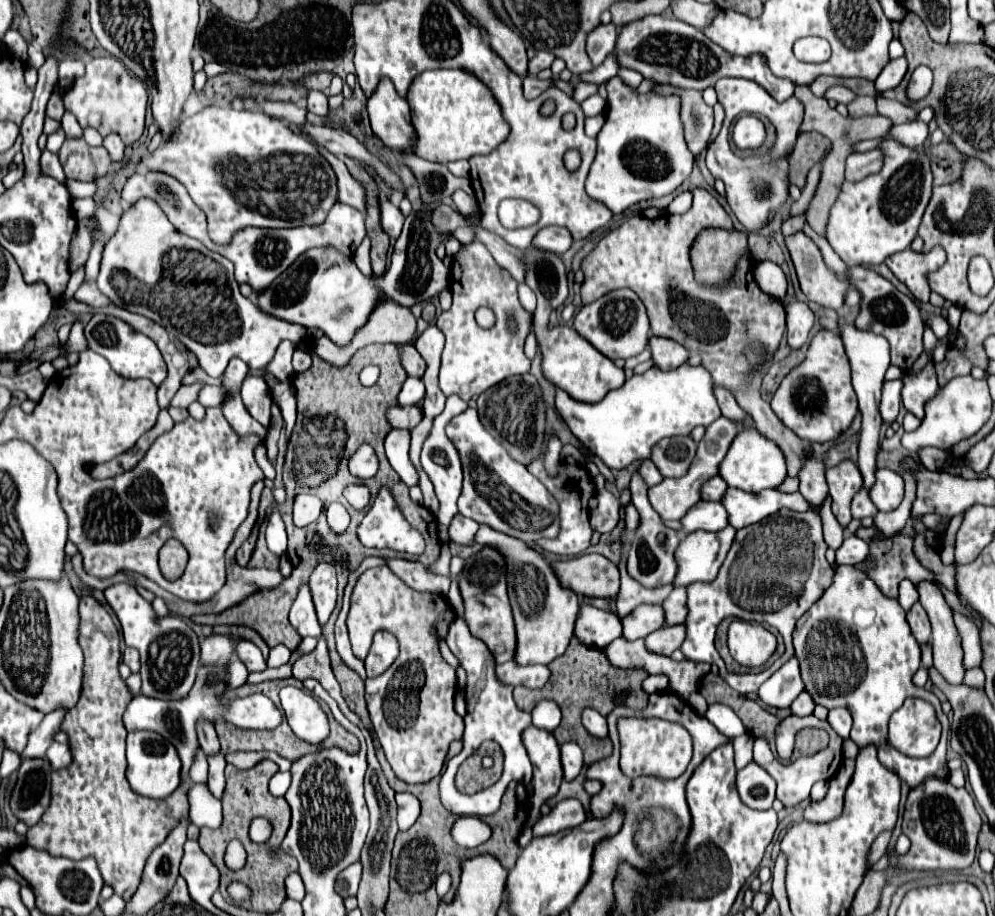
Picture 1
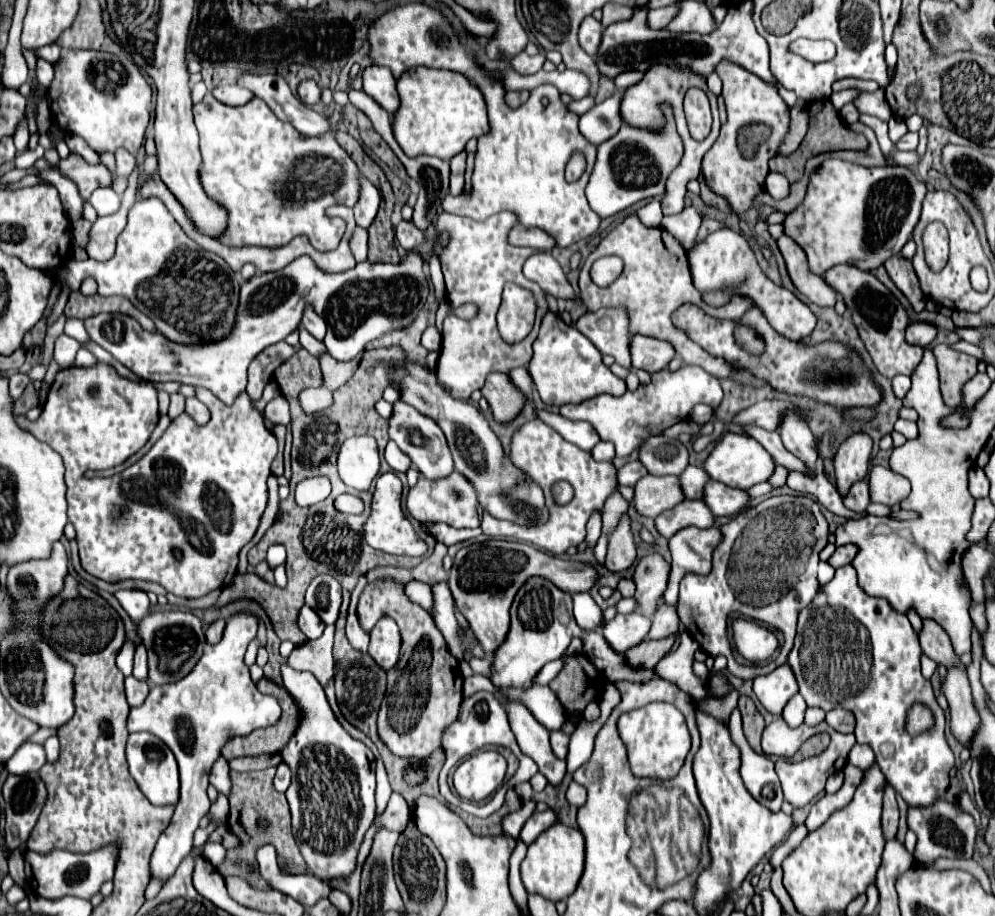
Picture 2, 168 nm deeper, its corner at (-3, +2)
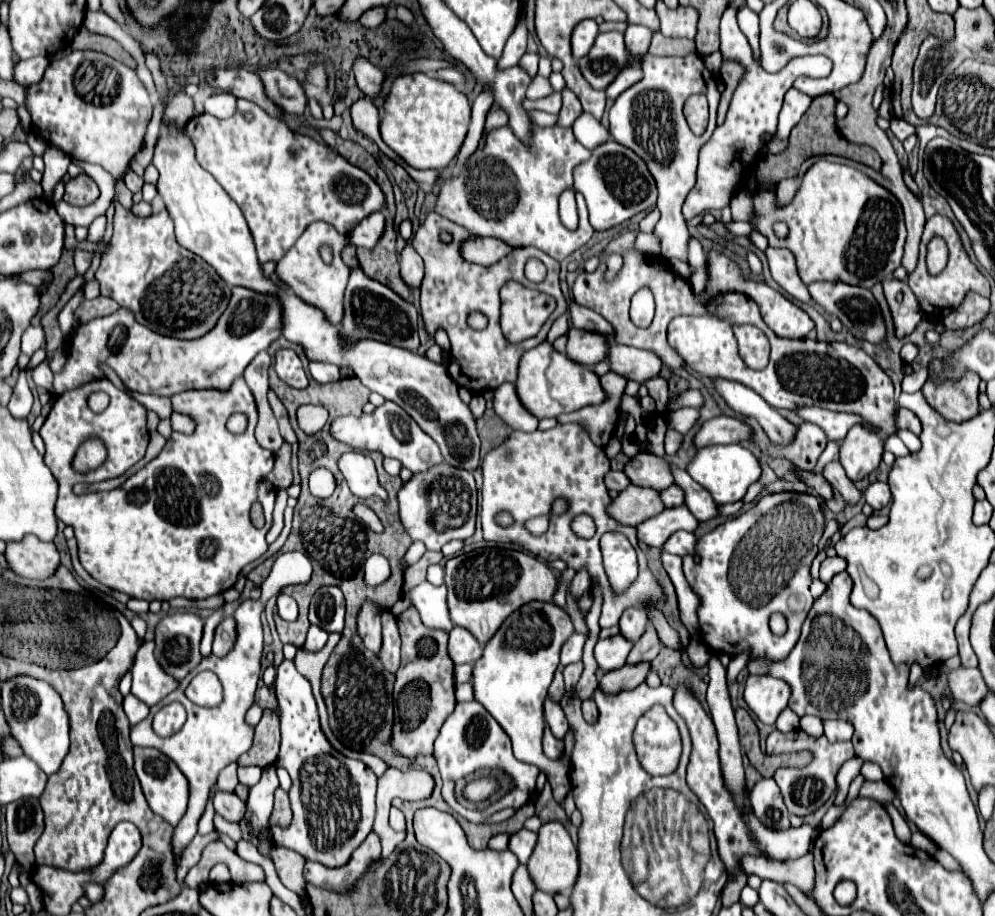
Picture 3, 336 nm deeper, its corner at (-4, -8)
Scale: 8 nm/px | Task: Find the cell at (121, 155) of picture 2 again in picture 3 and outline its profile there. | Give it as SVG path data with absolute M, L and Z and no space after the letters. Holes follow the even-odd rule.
M128 170L128 174L124 176L124 184L126 184L126 188L128 188L132 194L136 194L136 192L142 190L144 180L142 180L134 170Z

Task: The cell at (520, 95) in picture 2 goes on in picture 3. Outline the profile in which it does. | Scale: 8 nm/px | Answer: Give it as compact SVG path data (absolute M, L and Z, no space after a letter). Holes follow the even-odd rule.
M492 106L492 108L488 110L488 114L486 114L484 132L488 134L488 132L492 132L492 130L496 130L496 128L502 128L502 126L506 126L506 124L508 124L508 116L506 116L506 112L504 112L502 108L496 108L496 106Z

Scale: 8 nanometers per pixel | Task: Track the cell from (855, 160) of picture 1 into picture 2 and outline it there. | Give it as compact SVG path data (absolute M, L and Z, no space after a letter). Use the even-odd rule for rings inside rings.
M907 132L897 144L895 144L897 150L915 150L917 148L917 134L915 132Z

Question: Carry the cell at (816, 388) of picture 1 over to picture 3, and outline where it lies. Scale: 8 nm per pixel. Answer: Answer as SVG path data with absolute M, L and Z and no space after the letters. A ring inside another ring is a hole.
M714 416L700 426L692 444L696 448L704 448L710 444L738 444L748 436L752 436L752 430L744 422L728 416Z

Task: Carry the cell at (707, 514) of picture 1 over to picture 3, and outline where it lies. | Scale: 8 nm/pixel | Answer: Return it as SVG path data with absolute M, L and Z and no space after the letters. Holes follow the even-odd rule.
M676 506L676 508L662 510L660 514L644 520L642 524L636 526L636 532L640 542L648 546L662 546L672 532L676 530L694 532L696 526L698 526L698 520L692 516L692 512L688 512L688 508L684 506Z

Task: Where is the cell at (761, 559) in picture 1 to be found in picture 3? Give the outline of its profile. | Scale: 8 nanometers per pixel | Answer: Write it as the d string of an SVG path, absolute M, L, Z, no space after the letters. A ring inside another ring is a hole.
M776 492L776 494L768 494L764 498L760 498L750 510L746 510L744 514L740 514L738 518L732 518L720 526L716 526L712 532L704 534L702 538L698 538L696 542L696 556L700 556L700 564L694 564L694 558L688 554L684 556L684 576L688 580L688 584L692 586L692 590L700 596L702 604L698 608L698 620L700 620L700 636L704 640L704 644L708 644L714 652L724 652L724 654L730 654L730 656L736 656L742 648L750 646L754 656L768 656L772 660L782 660L784 656L790 654L790 650L796 646L798 638L800 638L800 630L802 630L802 624L812 608L812 594L810 594L810 584L812 584L812 578L810 578L810 564L812 560L816 558L816 552L818 552L818 542L824 534L824 516L820 512L820 502L814 494L808 494L808 492ZM774 612L780 612L786 616L786 622L788 622L788 630L782 634L782 636L776 636L772 634L770 626L768 626L768 620Z

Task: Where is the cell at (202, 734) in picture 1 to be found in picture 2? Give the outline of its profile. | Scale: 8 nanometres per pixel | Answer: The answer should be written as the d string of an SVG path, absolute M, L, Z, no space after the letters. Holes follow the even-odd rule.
M219 756L209 772L209 782L223 794L229 794L229 766L227 760L223 756Z

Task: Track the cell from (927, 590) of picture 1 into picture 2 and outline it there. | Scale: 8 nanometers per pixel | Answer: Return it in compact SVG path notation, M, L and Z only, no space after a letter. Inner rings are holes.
M949 666L947 676L941 682L941 690L949 700L951 710L951 730L961 742L969 742L969 736L977 730L979 716L973 706L967 668L965 666Z

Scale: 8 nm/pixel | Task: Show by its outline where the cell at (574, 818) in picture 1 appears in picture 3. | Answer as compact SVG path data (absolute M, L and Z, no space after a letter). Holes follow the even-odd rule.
M522 828L520 832L516 832L516 834L510 836L508 850L516 854L516 858L520 860L520 864L526 864L528 858L530 858L530 854L532 854L534 844L536 844L536 834L530 832L530 830L526 830L526 828Z

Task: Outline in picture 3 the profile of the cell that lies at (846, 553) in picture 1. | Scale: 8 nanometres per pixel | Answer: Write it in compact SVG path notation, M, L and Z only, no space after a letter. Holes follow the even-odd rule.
M838 556L834 558L826 558L822 564L820 564L820 580L824 584L828 584L838 572L844 570L844 560L840 560Z

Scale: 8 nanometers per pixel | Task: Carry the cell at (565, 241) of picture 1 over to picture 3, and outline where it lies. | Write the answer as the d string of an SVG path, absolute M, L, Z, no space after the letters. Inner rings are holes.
M470 236L460 246L460 254L466 262L484 264L484 266L490 266L496 260L508 256L510 250L512 248L500 242L498 238L482 238L482 236Z

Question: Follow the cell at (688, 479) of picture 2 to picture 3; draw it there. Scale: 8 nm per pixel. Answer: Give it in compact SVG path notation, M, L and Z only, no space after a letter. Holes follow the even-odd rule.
M670 486L660 492L660 500L662 500L664 508L680 506L680 504L684 504L684 492L680 492L680 488L676 488L676 486Z

